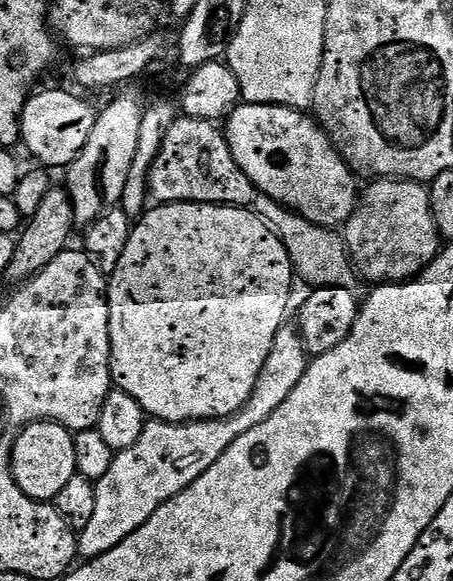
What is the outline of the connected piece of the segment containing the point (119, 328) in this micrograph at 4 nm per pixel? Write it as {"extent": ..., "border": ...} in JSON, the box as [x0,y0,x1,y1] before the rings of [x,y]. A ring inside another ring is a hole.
{"extent":[107,203,291,421],"border":[[[161,203],[141,222],[129,230],[129,237],[123,253],[118,259],[118,266],[107,277],[107,300],[109,303],[109,371],[113,375],[116,388],[122,389],[150,418],[158,421],[211,421],[229,417],[237,408],[244,406],[253,395],[257,377],[269,350],[277,340],[277,330],[282,328],[281,313],[273,306],[273,301],[281,297],[279,290],[273,286],[272,277],[285,277],[291,273],[289,252],[280,237],[269,228],[262,217],[257,216],[249,207],[235,205],[194,205],[181,203],[174,207]]]}

